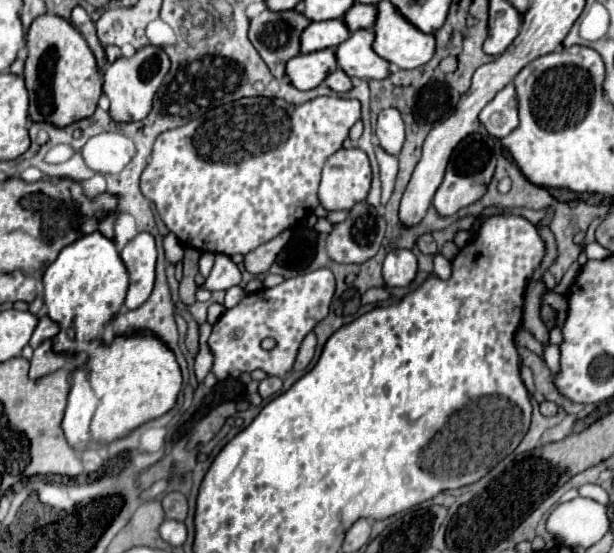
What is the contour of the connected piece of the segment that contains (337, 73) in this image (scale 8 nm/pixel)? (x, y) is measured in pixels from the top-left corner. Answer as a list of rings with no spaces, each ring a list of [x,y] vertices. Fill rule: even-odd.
[[[334,70],[326,80],[324,80],[324,84],[328,86],[328,88],[332,88],[334,92],[340,92],[340,94],[344,94],[344,92],[350,92],[352,90],[352,78],[344,72],[344,70]]]

